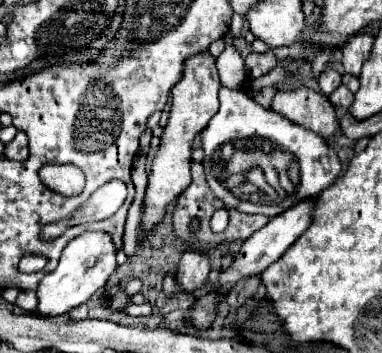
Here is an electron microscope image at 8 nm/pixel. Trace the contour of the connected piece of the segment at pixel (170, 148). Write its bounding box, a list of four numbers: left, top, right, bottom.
[144,50,220,228]

